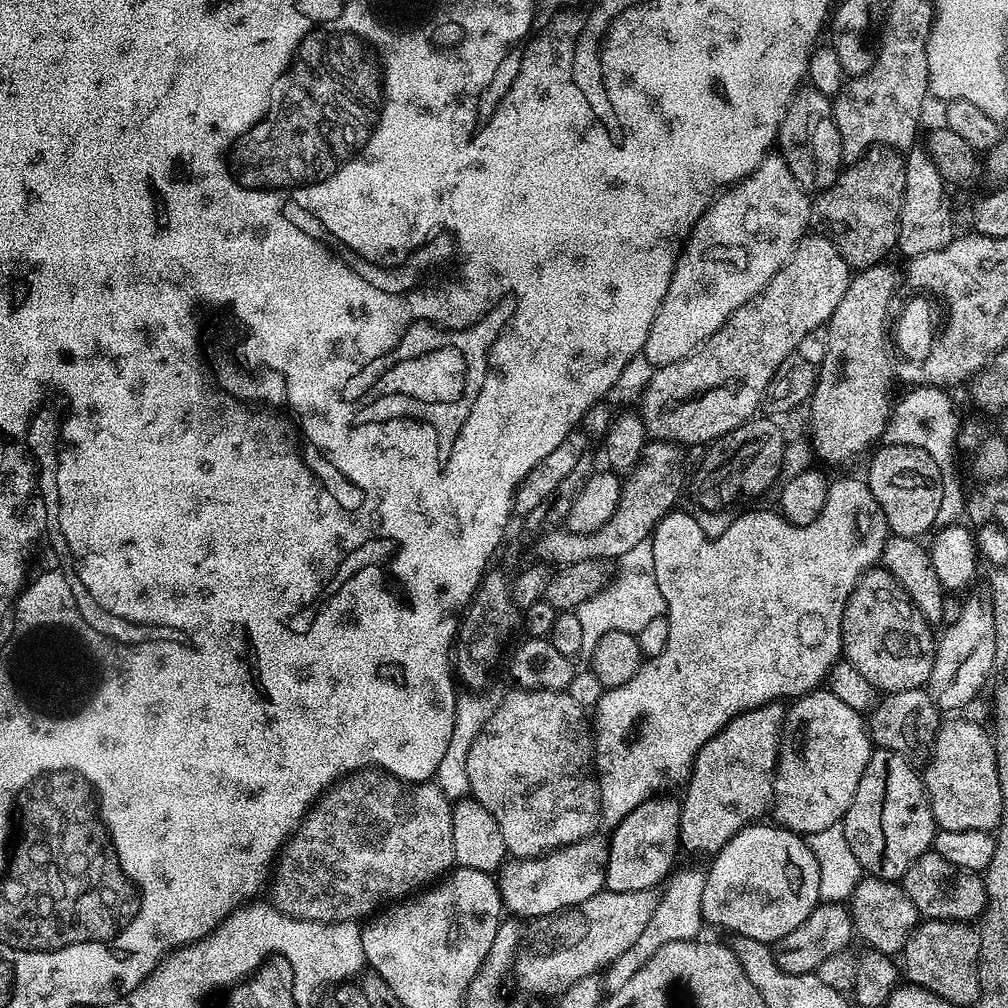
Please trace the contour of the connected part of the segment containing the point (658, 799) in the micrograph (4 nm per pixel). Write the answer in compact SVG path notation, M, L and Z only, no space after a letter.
M672 794L651 796L646 802L634 806L634 810L630 810L630 814L626 814L626 818L622 818L622 822L615 825L611 832L612 840L607 841L608 869L604 875L607 891L629 892L663 885L673 871L672 863L680 848L680 800L672 797Z

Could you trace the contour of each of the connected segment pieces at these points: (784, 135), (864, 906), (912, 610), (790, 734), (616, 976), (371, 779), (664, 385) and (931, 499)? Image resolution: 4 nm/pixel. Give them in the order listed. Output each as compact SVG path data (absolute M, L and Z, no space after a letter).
M801 87L782 118L778 152L783 156L786 166L790 166L790 174L794 174L794 178L809 194L826 191L840 177L844 164L842 138L834 122L832 100L829 97L822 95L817 88Z
M865 875L857 882L850 899L850 911L855 935L859 939L861 936L871 951L890 957L903 953L904 944L918 923L914 902L910 902L903 887L897 881L879 880L876 876Z
M884 567L869 568L842 614L842 656L884 694L924 688L936 657L933 629Z
M830 691L808 692L791 704L784 719L780 758L776 761L776 796L783 827L797 834L809 834L843 821L874 745L865 717L850 710Z
M684 872L681 876L673 875L667 881L666 887L660 895L658 910L654 910L654 915L650 917L650 923L642 930L642 935L630 945L630 950L625 950L623 954L618 954L614 962L609 964L603 973L602 979L604 987L609 993L622 990L662 946L672 942L682 942L683 940L695 940L701 935L700 928L705 927L704 915L702 914L702 890L704 889L705 873Z
M361 770L345 777L343 780L334 784L313 805L311 812L304 817L296 829L295 835L284 845L278 857L278 869L275 880L271 885L272 897L271 903L282 914L293 916L299 920L309 920L319 924L337 924L338 922L363 921L371 917L377 910L383 909L389 902L395 902L433 882L439 881L456 864L454 858L454 826L452 825L452 804L442 794L442 790L435 782L421 782L419 784L409 784L405 781L396 779L395 776L389 776L387 772L379 770Z
M806 234L796 243L796 249L792 251L792 256L784 263L782 270L778 270L778 274L770 278L770 282L758 295L738 306L736 313L706 343L686 358L653 371L653 376L644 388L640 408L638 407L638 415L644 419L649 437L671 440L682 446L707 445L757 415L766 386L770 386L770 378L774 378L774 370L782 366L786 357L795 353L798 342L802 342L802 338L806 338L810 330L827 325L834 310L838 310L838 302L842 302L842 294L846 294L850 269L844 255L827 236L812 235Z
M894 443L877 447L871 456L866 483L878 506L882 506L889 533L911 540L924 538L928 531L933 531L938 518L938 505L942 502L941 461L930 458L930 454L918 446Z

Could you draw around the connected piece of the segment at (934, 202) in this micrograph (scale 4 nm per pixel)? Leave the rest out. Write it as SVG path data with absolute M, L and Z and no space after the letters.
M913 146L904 156L906 186L900 203L900 225L896 248L905 252L905 257L930 254L930 250L942 250L957 235L952 225L952 200L948 197L949 185L945 184L940 167L927 147Z

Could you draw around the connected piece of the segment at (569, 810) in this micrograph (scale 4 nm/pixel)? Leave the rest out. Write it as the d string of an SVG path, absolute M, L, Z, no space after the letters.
M512 690L508 697L505 695L486 726L482 726L474 746L470 746L470 754L466 754L466 778L470 778L471 799L494 814L494 822L502 830L502 842L506 842L512 858L532 860L577 844L593 835L596 823L599 825L602 820L600 785L594 771L594 728L589 713L570 698L567 690Z

